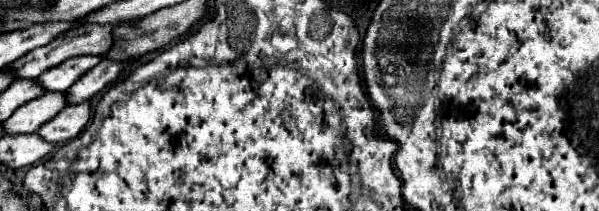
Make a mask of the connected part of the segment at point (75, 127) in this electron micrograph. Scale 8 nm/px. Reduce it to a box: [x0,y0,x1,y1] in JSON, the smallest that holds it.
[38,101,90,143]

